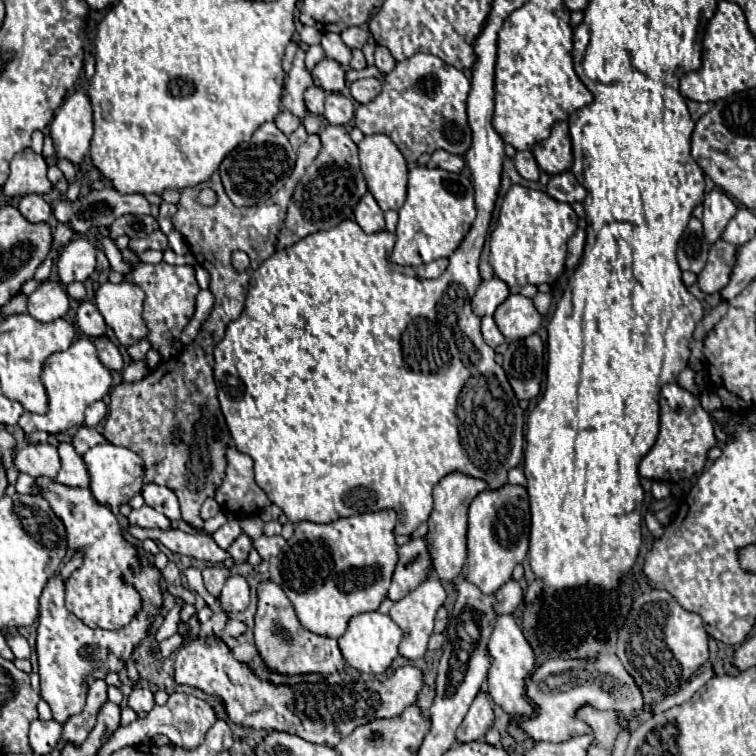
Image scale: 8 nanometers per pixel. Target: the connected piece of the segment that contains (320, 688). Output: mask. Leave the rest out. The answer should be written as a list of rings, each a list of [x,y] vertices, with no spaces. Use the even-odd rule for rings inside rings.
[[[207,636],[207,638],[195,638],[185,642],[175,658],[175,682],[191,688],[199,688],[211,696],[215,696],[221,706],[225,708],[227,718],[237,724],[237,726],[247,726],[255,730],[279,730],[287,734],[297,734],[307,742],[313,744],[323,744],[329,748],[335,748],[337,742],[345,736],[349,736],[357,726],[363,726],[365,722],[377,720],[377,718],[393,718],[399,716],[407,706],[411,706],[423,686],[423,676],[421,670],[415,666],[401,666],[397,668],[389,678],[381,680],[363,680],[363,682],[349,682],[349,684],[327,684],[327,682],[299,682],[295,686],[287,684],[273,684],[267,680],[261,680],[259,674],[249,666],[233,658],[229,646],[217,638],[217,636]]]

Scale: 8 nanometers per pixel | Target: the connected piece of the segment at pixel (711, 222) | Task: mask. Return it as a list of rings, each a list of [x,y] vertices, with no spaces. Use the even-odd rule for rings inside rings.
[[[713,190],[705,196],[701,222],[703,222],[703,234],[709,244],[715,244],[721,238],[727,222],[735,216],[735,212],[737,212],[737,208],[725,192]]]

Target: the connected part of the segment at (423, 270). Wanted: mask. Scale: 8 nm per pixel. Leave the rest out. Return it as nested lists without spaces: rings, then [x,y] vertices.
[[[439,258],[439,260],[433,260],[429,264],[421,264],[415,268],[415,272],[421,276],[421,278],[437,278],[443,274],[443,270],[447,268],[447,258]]]

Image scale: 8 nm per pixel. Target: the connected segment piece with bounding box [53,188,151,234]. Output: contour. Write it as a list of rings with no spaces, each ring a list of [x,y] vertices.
[[[113,188],[91,190],[87,196],[67,202],[61,200],[53,214],[59,222],[71,222],[73,230],[83,234],[91,228],[107,228],[123,214],[149,214],[151,204],[143,194],[119,194]]]

